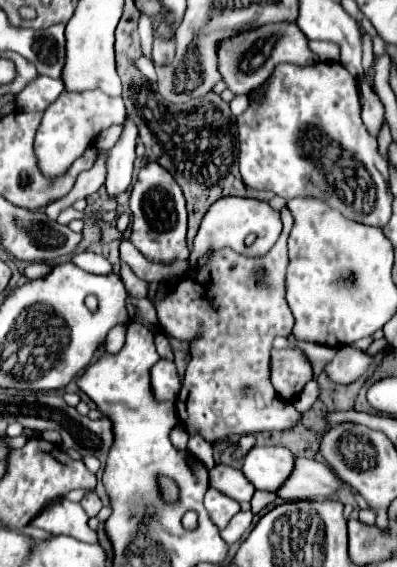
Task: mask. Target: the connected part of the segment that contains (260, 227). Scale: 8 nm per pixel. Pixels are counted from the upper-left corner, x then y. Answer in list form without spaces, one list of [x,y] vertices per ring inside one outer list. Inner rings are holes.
[[[219,198],[217,202],[213,202],[213,206],[209,206],[209,210],[205,212],[205,218],[201,220],[201,226],[199,226],[199,232],[195,236],[195,242],[193,242],[193,248],[191,248],[191,254],[189,254],[189,266],[191,268],[203,268],[209,258],[213,256],[215,250],[221,250],[221,248],[231,248],[235,250],[237,254],[245,254],[245,256],[251,256],[251,258],[259,258],[259,256],[265,256],[271,246],[277,242],[281,234],[281,218],[279,218],[279,210],[271,208],[269,202],[263,202],[263,200],[253,200],[253,198]],[[255,232],[257,234],[257,240],[253,246],[245,246],[245,236]]]

